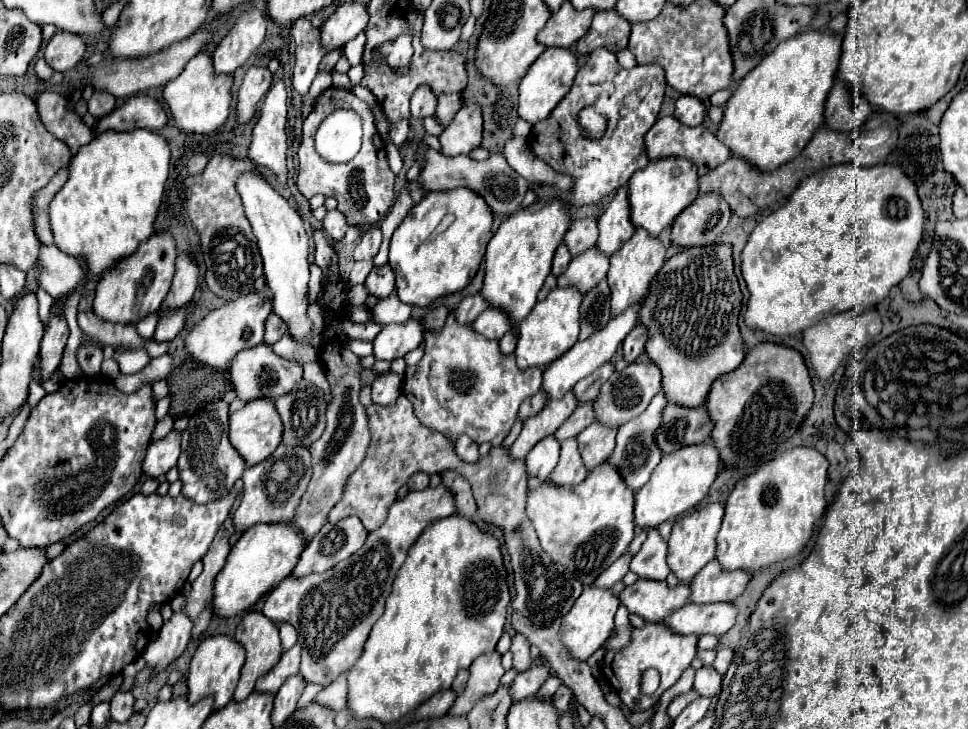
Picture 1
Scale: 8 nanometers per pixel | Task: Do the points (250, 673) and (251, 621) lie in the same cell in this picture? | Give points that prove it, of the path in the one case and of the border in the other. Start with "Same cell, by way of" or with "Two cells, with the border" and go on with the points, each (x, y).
Same cell, by way of (250, 664), (248, 640)

